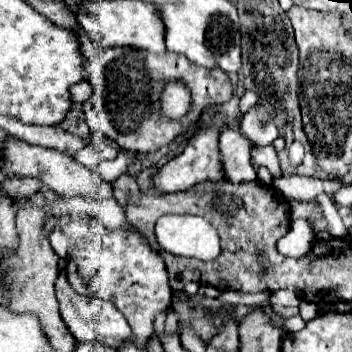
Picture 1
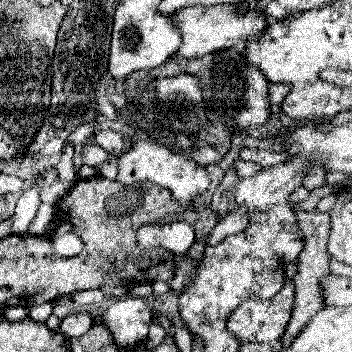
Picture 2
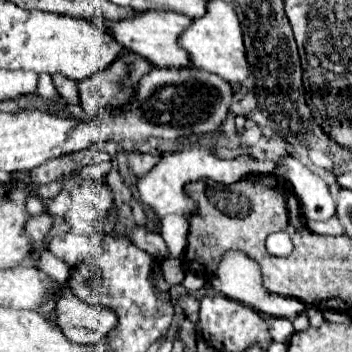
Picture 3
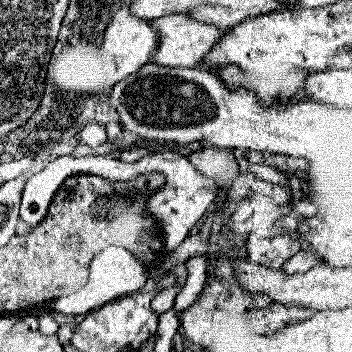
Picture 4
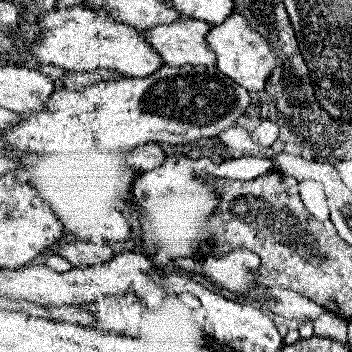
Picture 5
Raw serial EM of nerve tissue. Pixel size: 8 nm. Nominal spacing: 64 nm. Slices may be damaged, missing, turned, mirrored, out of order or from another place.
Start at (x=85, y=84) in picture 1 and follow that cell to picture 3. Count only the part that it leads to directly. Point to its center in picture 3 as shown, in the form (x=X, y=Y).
(x=69, y=90)

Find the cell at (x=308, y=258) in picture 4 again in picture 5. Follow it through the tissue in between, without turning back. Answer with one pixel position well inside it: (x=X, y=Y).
(x=57, y=263)

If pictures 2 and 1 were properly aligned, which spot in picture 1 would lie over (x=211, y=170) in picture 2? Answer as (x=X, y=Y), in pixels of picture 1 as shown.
(x=140, y=170)

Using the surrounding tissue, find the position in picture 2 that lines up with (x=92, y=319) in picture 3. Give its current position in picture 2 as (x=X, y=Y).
(x=259, y=319)

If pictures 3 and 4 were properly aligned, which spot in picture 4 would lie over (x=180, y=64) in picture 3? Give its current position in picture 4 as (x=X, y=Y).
(x=171, y=64)

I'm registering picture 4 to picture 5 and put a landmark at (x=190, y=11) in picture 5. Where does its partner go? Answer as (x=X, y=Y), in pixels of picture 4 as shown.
(x=161, y=11)

